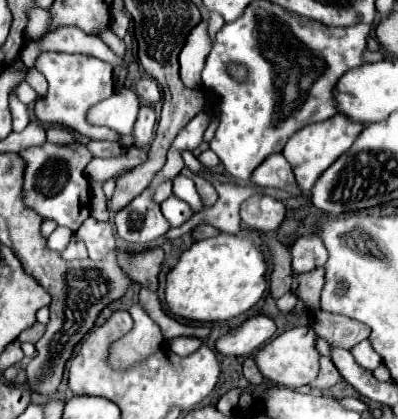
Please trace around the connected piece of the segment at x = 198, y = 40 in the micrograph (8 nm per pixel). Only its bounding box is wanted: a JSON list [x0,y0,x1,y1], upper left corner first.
[179,21,211,89]

